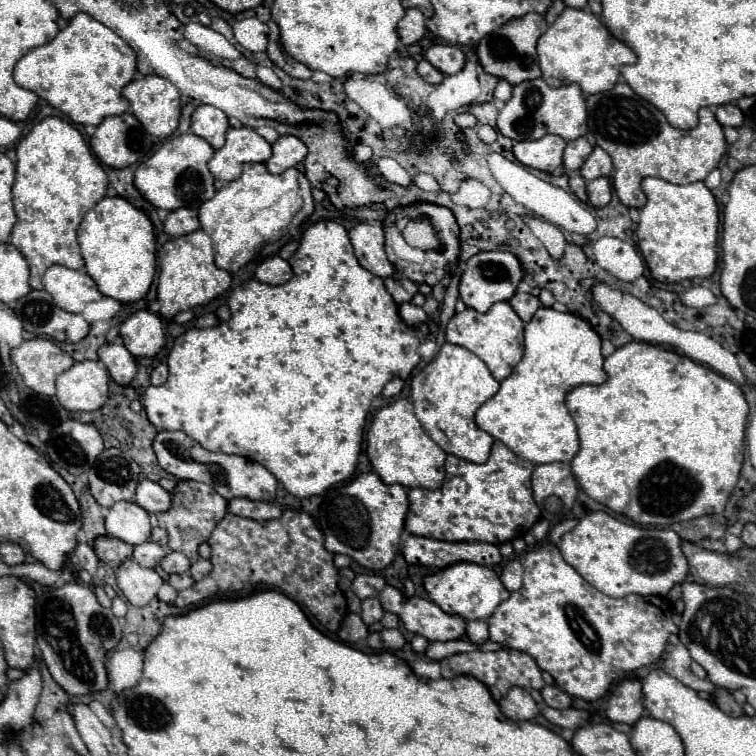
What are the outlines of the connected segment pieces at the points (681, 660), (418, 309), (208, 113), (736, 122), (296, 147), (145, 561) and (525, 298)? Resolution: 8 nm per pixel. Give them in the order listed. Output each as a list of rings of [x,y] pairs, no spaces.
[[[676,644],[676,646],[670,646],[668,648],[668,654],[666,654],[666,660],[664,660],[664,670],[674,676],[676,680],[680,680],[684,686],[700,692],[712,692],[714,690],[714,684],[708,682],[708,680],[700,680],[696,678],[692,672],[690,672],[690,652],[686,650],[684,644]]]
[[[412,302],[400,304],[400,314],[402,314],[402,318],[408,324],[420,324],[420,322],[426,322],[426,318],[428,318],[428,314],[424,312],[424,308],[422,306],[416,306]]]
[[[200,104],[192,114],[192,132],[208,140],[214,148],[224,146],[224,136],[228,128],[228,116],[212,104]]]
[[[720,104],[714,108],[714,114],[720,120],[720,124],[724,124],[724,126],[736,126],[738,128],[744,122],[744,114],[742,114],[738,104]]]
[[[292,134],[280,136],[272,146],[274,146],[274,154],[266,162],[266,166],[274,174],[280,174],[290,166],[298,166],[308,154],[308,146],[298,136]]]
[[[148,540],[148,542],[142,542],[142,544],[136,544],[136,546],[134,546],[132,558],[134,558],[140,566],[152,568],[152,566],[156,566],[156,564],[160,562],[160,558],[164,558],[168,552],[170,552],[170,548],[160,546],[160,544]]]
[[[516,292],[508,302],[512,304],[512,308],[518,312],[518,316],[520,316],[524,322],[532,320],[532,316],[536,314],[536,310],[538,310],[540,304],[542,304],[538,296],[534,296],[534,294],[524,294],[524,292]]]

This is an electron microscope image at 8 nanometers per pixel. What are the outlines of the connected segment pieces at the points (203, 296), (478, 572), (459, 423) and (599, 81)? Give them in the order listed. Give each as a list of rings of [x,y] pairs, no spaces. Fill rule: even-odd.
[[[198,228],[196,232],[170,238],[158,258],[160,258],[160,278],[158,278],[158,302],[162,316],[170,318],[180,310],[196,308],[198,304],[206,304],[220,294],[224,294],[232,286],[232,276],[214,264],[214,244],[210,236]]]
[[[454,562],[446,568],[440,568],[424,578],[424,588],[432,602],[436,602],[442,610],[462,614],[470,620],[488,618],[498,608],[498,604],[510,596],[500,576],[492,568],[476,562]]]
[[[446,342],[440,348],[438,356],[412,378],[414,412],[424,430],[444,448],[444,452],[458,458],[468,458],[472,462],[486,462],[492,452],[494,436],[484,432],[476,424],[474,416],[476,410],[498,392],[498,388],[500,382],[496,380],[496,376],[492,376],[484,360],[480,360],[464,346]]]
[[[564,8],[558,18],[550,24],[546,34],[538,42],[540,68],[544,80],[552,86],[562,86],[576,82],[586,94],[612,90],[620,78],[620,68],[624,64],[636,62],[636,54],[628,44],[616,40],[612,32],[602,24],[602,20],[584,8]]]

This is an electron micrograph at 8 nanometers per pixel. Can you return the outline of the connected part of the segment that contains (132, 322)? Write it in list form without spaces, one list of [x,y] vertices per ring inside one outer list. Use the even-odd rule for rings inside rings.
[[[138,310],[128,316],[120,326],[120,334],[124,338],[124,346],[136,358],[150,358],[164,346],[162,320],[148,310]]]

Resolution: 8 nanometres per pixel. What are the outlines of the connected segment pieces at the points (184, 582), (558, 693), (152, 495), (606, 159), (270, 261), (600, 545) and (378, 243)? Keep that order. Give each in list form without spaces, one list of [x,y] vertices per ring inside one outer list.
[[[184,572],[184,574],[172,574],[172,576],[168,578],[168,582],[170,582],[174,588],[178,588],[178,590],[184,590],[184,588],[188,588],[188,586],[194,584],[194,580],[192,580],[192,576],[190,576],[188,572]]]
[[[546,684],[540,690],[540,694],[542,694],[542,700],[552,708],[568,708],[570,702],[572,702],[572,698],[562,688],[558,688],[554,684]]]
[[[142,480],[136,488],[134,500],[142,508],[146,508],[148,512],[160,512],[160,510],[166,510],[170,506],[172,498],[170,498],[170,492],[166,492],[158,482]]]
[[[596,146],[594,152],[584,162],[584,166],[580,168],[580,172],[586,180],[594,180],[600,176],[610,176],[614,172],[614,164],[612,164],[612,158],[608,156],[608,152],[604,152],[600,146]]]
[[[276,254],[264,258],[256,268],[256,278],[264,284],[284,284],[286,280],[290,280],[290,276],[292,276],[290,264]]]
[[[588,512],[576,528],[560,538],[558,548],[584,580],[614,598],[626,594],[668,594],[674,584],[682,584],[688,576],[688,560],[674,530],[628,524],[608,512]]]
[[[360,222],[350,230],[350,242],[354,246],[354,254],[360,266],[382,278],[394,274],[394,266],[390,264],[384,250],[382,226],[372,222]]]

